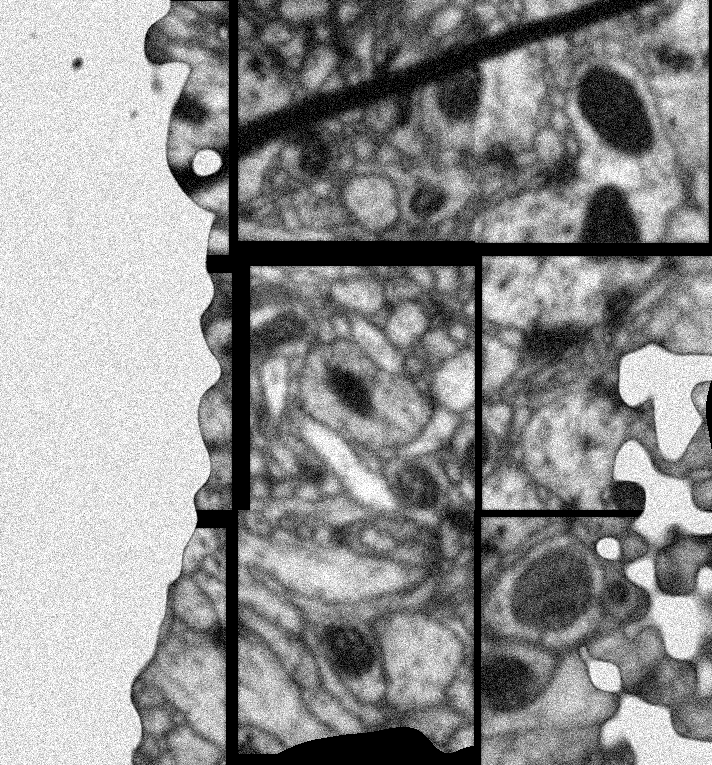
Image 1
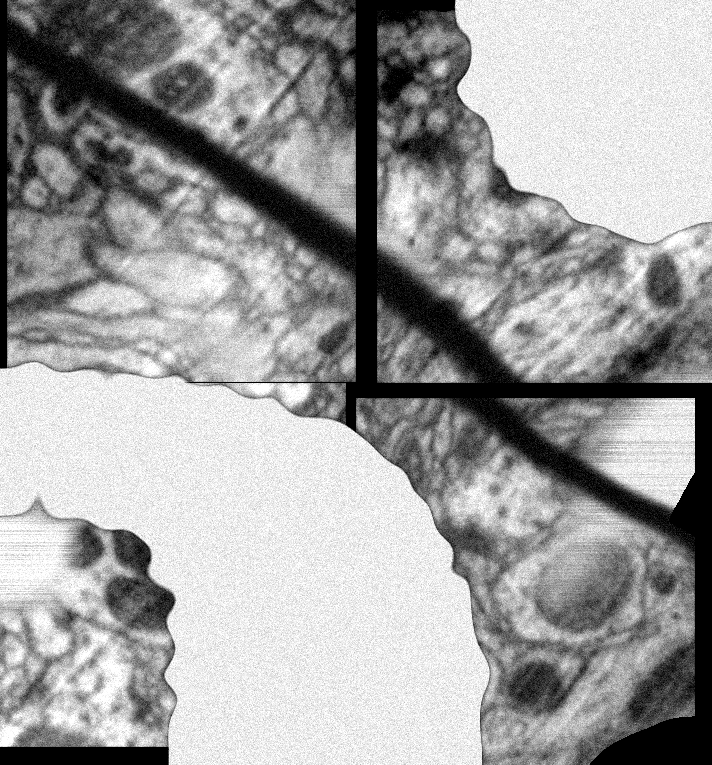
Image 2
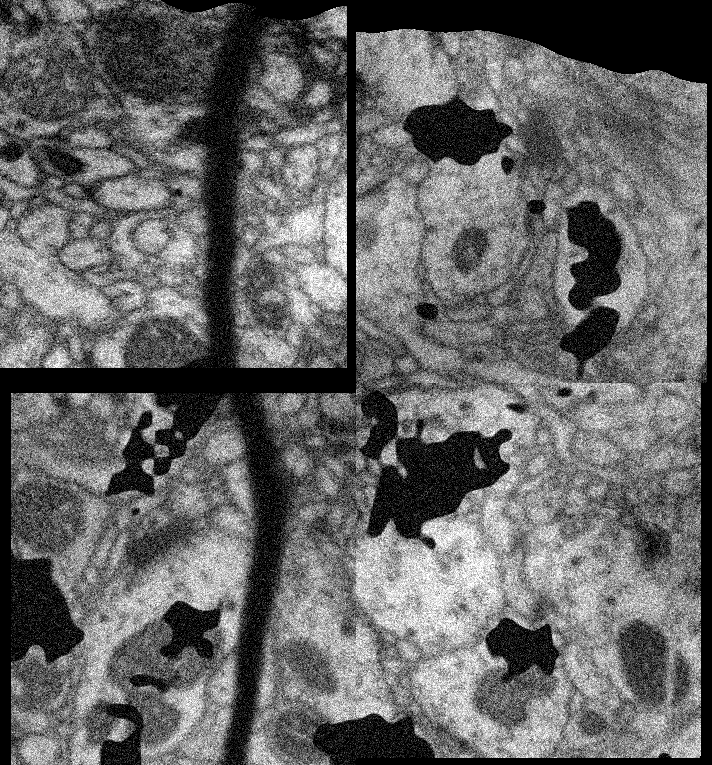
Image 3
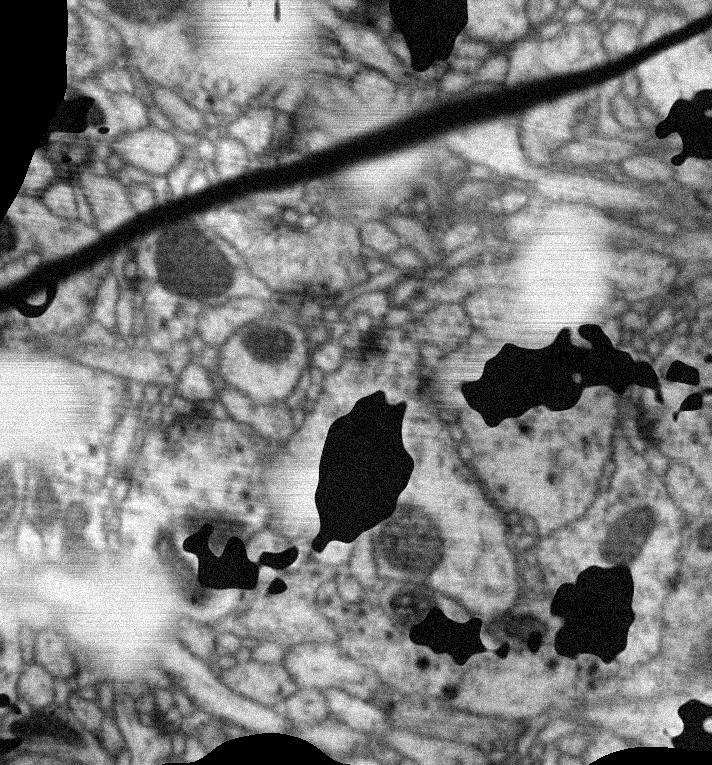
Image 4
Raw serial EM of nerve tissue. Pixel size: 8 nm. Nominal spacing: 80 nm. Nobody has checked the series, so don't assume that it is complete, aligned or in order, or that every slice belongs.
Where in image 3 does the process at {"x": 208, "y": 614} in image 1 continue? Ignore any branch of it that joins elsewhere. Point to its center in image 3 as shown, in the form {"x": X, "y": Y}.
{"x": 227, "y": 680}

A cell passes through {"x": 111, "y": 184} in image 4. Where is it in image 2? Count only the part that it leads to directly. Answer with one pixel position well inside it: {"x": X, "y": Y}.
{"x": 133, "y": 224}

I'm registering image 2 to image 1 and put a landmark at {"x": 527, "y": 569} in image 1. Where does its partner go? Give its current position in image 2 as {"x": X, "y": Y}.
{"x": 547, "y": 567}

